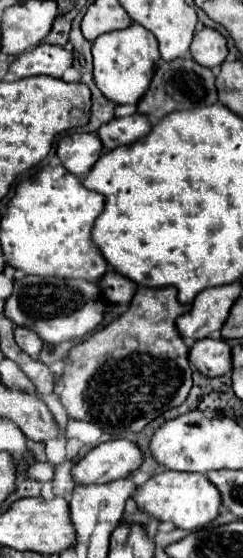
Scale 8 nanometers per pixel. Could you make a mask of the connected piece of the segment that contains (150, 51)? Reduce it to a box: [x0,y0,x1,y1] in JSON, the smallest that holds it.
[91,23,161,105]

